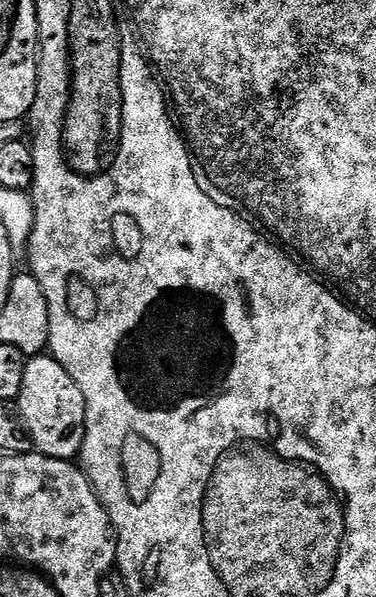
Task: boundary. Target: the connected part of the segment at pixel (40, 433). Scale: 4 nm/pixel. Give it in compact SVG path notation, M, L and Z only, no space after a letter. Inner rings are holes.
M51 354L33 355L25 362L18 414L28 430L33 448L39 454L69 461L79 456L84 440L86 401L82 397L82 389L74 385L74 377L70 377L70 373L66 373Z

